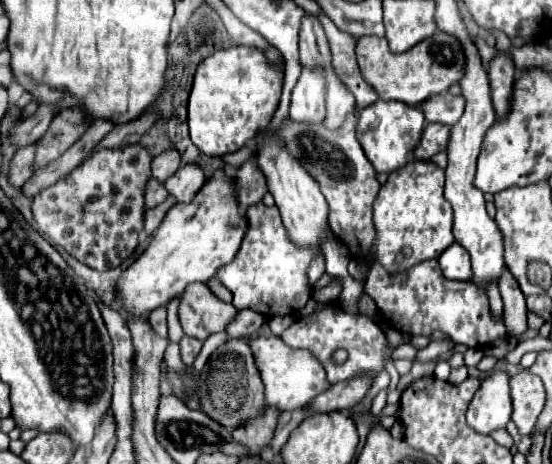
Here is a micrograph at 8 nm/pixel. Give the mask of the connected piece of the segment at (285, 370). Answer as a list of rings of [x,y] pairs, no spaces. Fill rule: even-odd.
[[[259,335],[249,339],[255,365],[261,373],[265,385],[265,399],[269,405],[275,405],[279,411],[291,411],[307,405],[311,397],[329,389],[329,381],[325,377],[325,369],[319,361],[315,361],[313,353],[307,349],[291,349],[281,337],[275,335]]]

